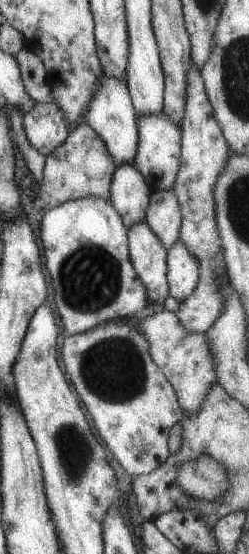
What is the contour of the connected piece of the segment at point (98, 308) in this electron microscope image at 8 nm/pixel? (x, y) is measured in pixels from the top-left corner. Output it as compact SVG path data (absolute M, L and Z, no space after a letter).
M82 197L48 209L41 219L40 237L66 336L135 315L149 305L145 285L129 261L126 227L108 201Z

